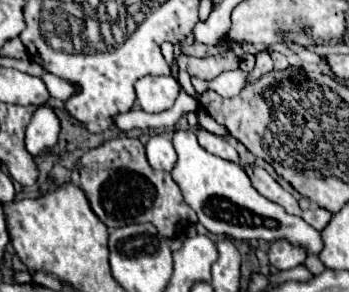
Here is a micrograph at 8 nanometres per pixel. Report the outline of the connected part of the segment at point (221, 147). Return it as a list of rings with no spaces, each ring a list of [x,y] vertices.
[[[187,113],[187,123],[189,123],[189,127],[195,131],[197,141],[199,141],[199,145],[201,145],[203,149],[207,149],[209,153],[219,155],[219,157],[223,157],[223,159],[227,159],[227,161],[233,161],[233,163],[239,161],[239,155],[237,155],[235,147],[233,147],[227,139],[217,137],[217,135],[209,133],[207,129],[203,129],[203,127],[199,125],[197,113]]]

